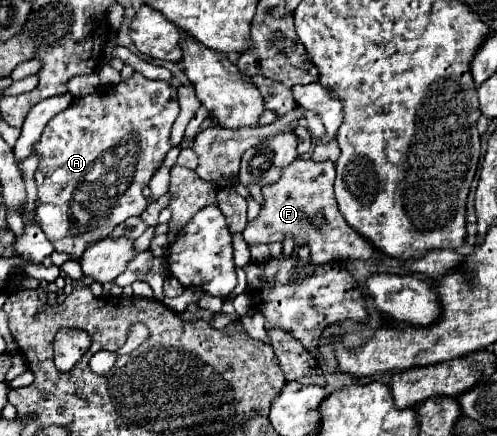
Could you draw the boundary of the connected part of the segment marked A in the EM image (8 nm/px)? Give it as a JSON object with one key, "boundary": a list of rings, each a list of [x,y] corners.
{"boundary":[[[132,74],[116,86],[102,86],[94,94],[72,100],[70,108],[50,120],[36,144],[40,164],[36,170],[38,198],[34,220],[54,244],[56,252],[64,252],[78,260],[88,246],[106,238],[120,222],[142,214],[146,208],[142,188],[148,186],[156,168],[170,150],[170,128],[178,112],[176,90],[168,82]]]}

